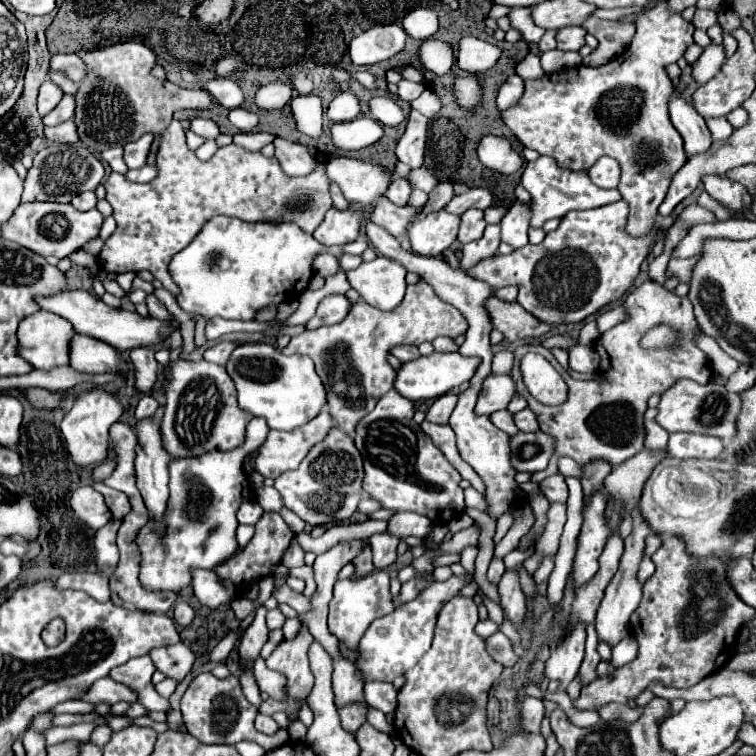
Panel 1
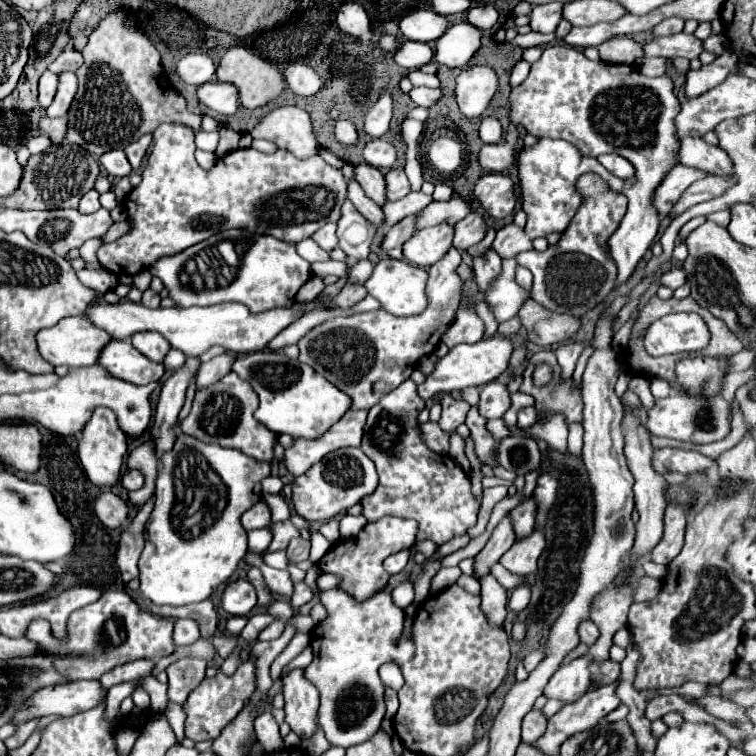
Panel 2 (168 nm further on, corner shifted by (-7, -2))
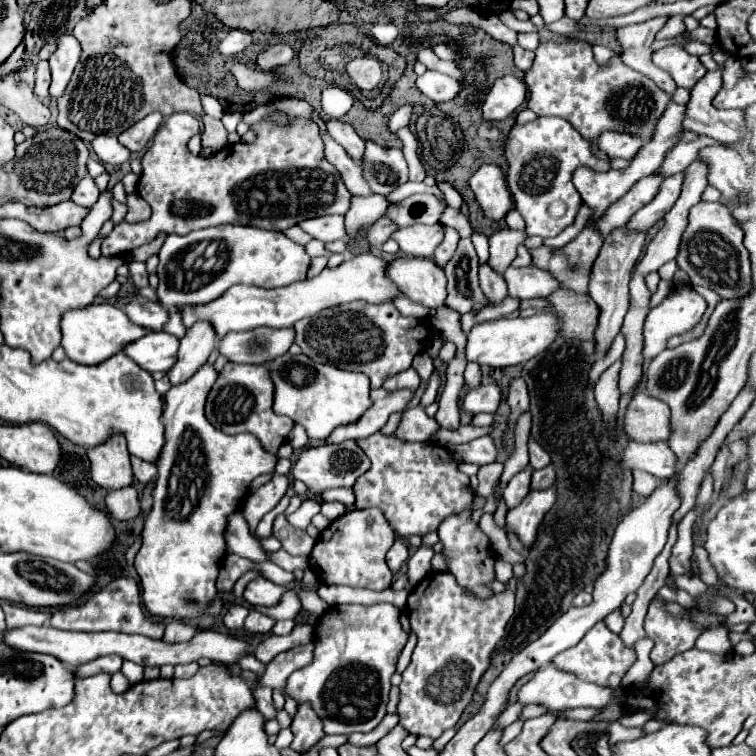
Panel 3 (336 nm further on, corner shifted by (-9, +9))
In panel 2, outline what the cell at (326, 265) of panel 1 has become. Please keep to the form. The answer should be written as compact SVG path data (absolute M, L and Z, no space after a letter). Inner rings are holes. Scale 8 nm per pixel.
M304 239L304 241L296 243L296 251L298 251L298 255L302 255L302 257L304 257L306 261L310 261L310 263L330 259L330 255L328 255L326 251L322 251L312 239Z

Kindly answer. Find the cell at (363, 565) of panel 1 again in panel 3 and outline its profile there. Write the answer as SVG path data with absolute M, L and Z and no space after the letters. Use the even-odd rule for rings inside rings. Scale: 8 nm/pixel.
M380 508L352 510L336 518L326 530L322 530L316 546L310 552L310 568L324 584L342 584L350 588L386 590L392 584L392 572L384 560L386 552L394 544L396 534Z

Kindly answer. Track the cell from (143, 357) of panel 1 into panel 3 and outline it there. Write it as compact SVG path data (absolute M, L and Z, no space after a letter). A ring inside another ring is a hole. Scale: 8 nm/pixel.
M132 296L128 306L126 306L128 318L136 324L142 326L150 332L162 332L164 324L168 322L168 310L160 308L158 302L150 302L140 296Z

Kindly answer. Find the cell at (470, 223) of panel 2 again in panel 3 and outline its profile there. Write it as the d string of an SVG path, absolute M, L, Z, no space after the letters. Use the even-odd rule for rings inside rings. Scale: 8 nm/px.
M446 208L446 210L444 210L444 216L440 218L440 224L456 228L456 230L458 230L458 234L460 234L460 238L470 238L470 236L474 234L472 222L470 222L470 218L468 218L462 210Z

